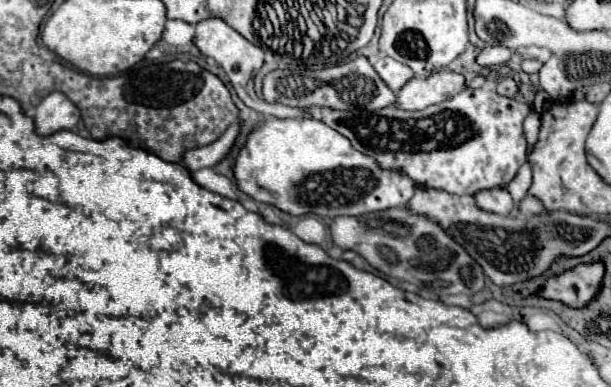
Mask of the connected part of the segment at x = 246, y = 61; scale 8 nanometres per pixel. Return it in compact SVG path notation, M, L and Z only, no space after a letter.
M211 17L211 19L205 19L201 23L195 25L195 45L199 47L199 51L205 55L205 57L213 57L227 73L233 89L237 91L239 99L263 113L263 115L273 115L273 117L279 117L279 119L287 119L287 117L299 117L299 111L301 109L293 109L293 107L287 107L287 105L269 105L265 103L261 97L255 95L255 89L253 89L253 75L263 67L263 49L249 43L243 35L239 35L235 29L231 29L223 19L219 17Z

